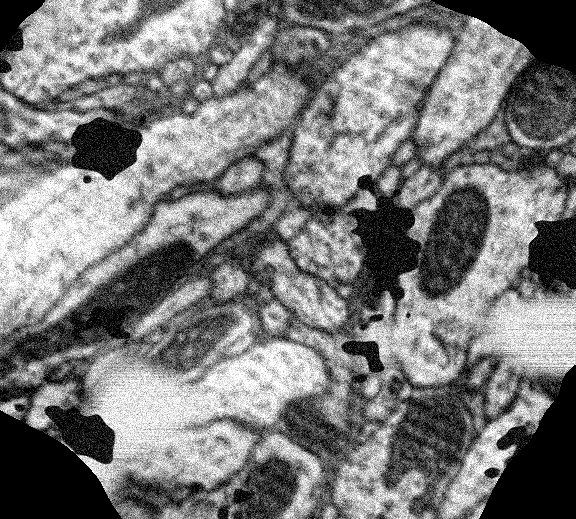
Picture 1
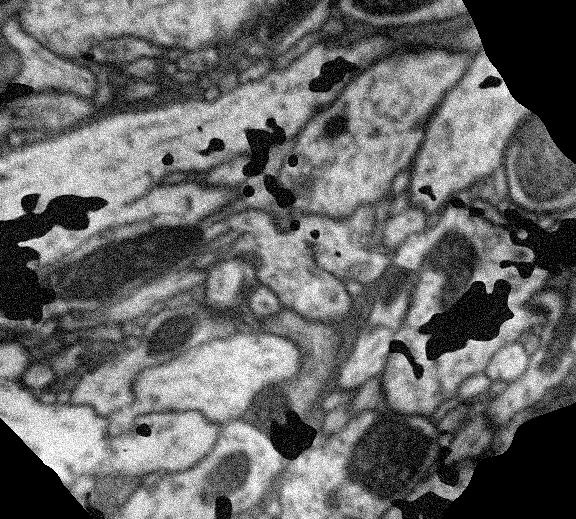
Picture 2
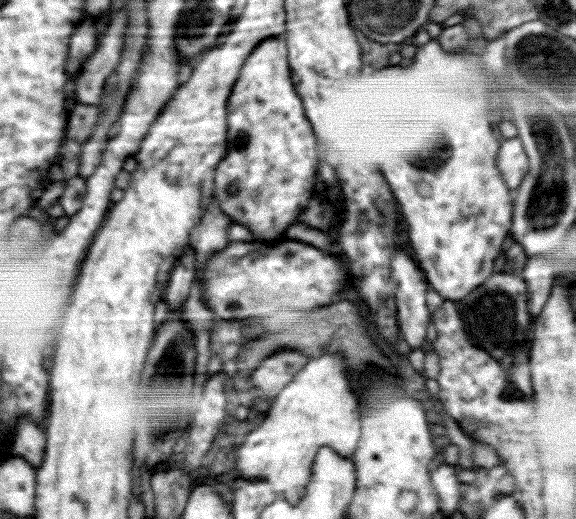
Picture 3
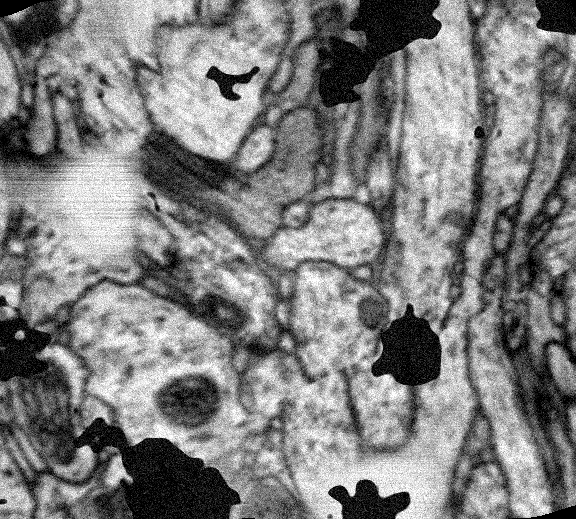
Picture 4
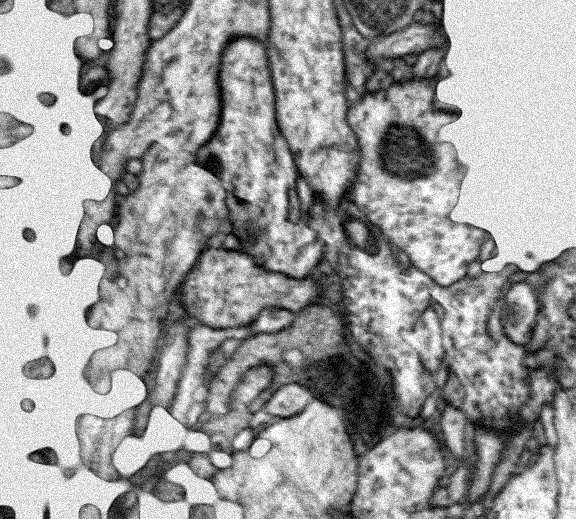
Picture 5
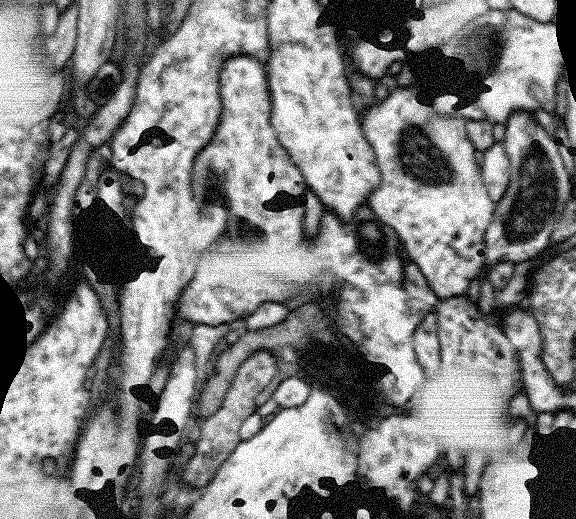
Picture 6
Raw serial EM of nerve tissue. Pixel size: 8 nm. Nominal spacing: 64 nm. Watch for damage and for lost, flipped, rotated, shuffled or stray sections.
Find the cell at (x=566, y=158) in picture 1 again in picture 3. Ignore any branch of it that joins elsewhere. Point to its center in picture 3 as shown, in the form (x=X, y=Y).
(x=454, y=40)

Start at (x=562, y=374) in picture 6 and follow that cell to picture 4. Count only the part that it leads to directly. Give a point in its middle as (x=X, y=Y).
(x=6, y=273)

